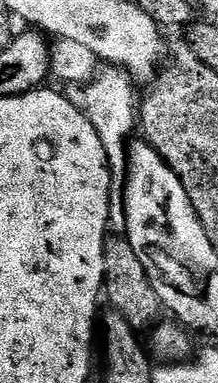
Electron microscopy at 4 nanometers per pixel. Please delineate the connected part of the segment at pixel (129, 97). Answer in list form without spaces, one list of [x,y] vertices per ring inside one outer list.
[[[104,66],[95,74],[94,80],[84,88],[83,110],[93,123],[94,130],[101,138],[101,145],[105,149],[107,163],[111,168],[111,198],[109,199],[110,232],[123,235],[127,232],[125,219],[125,195],[123,189],[127,186],[127,150],[131,131],[137,127],[137,93],[130,74],[118,66]]]

